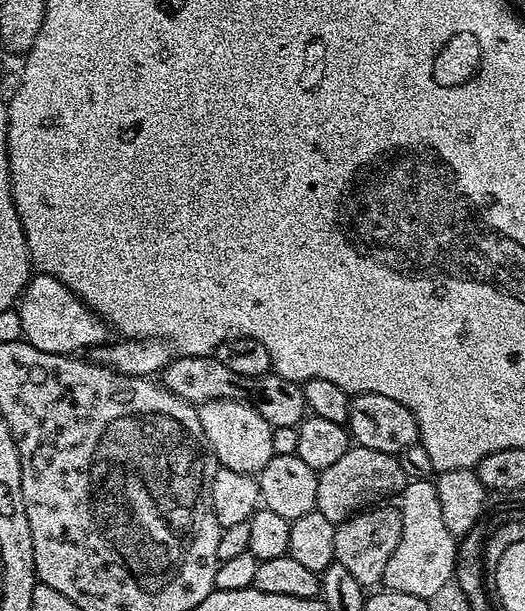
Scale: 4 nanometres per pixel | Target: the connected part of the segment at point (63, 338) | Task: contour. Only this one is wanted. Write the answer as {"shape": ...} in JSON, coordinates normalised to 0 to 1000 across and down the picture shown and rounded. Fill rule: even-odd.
{"shape":[[[69,445],[53,460],[32,494],[32,504],[40,516],[44,556],[70,568],[70,574],[143,581],[154,574],[149,571],[170,574],[206,556],[204,527],[192,524],[145,480],[131,476],[124,463],[84,447]]]}

